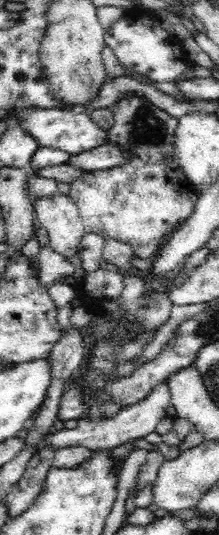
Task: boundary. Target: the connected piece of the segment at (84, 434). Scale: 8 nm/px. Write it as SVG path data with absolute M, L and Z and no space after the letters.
M165 381L156 386L142 402L128 406L128 408L125 408L112 418L100 418L100 420L82 418L78 420L78 426L72 428L72 430L63 429L58 430L56 434L48 434L44 438L44 442L38 444L38 450L50 446L54 447L54 449L82 446L91 451L98 449L111 450L127 443L129 440L144 439L145 436L156 431L157 425L162 420L167 419L167 408L169 406L171 406L171 393L168 383Z

